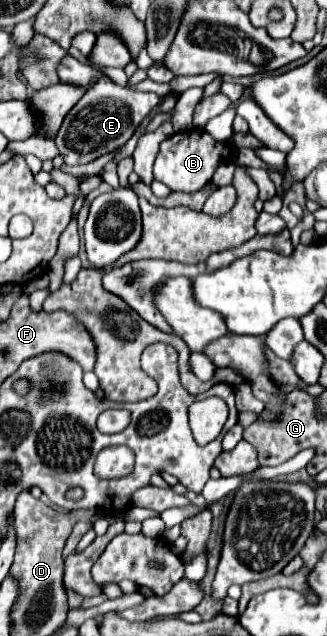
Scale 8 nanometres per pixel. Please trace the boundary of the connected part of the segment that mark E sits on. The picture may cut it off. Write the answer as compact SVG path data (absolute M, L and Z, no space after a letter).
M103 76L103 82L99 82L99 86L91 86L91 90L87 90L85 96L69 110L57 132L55 144L63 156L63 162L69 166L87 164L123 146L133 136L141 120L149 116L149 100L159 100L157 96L153 98L151 94L153 92L137 92L119 86L111 78Z

